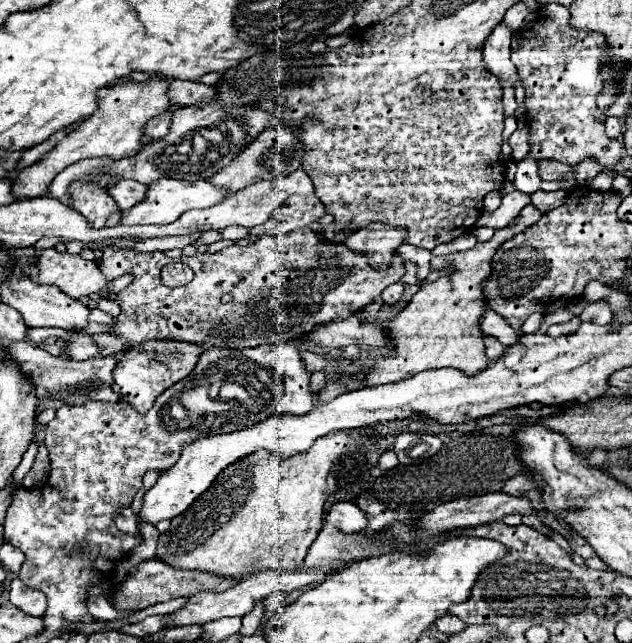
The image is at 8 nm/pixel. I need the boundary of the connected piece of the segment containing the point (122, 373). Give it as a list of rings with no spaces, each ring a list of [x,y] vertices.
[[[145,341],[129,345],[119,357],[113,371],[113,391],[121,401],[131,403],[139,413],[147,413],[153,401],[171,385],[185,379],[197,365],[203,349],[185,341]]]

